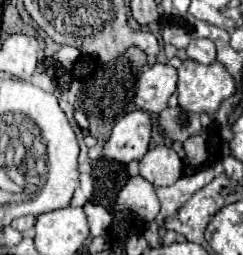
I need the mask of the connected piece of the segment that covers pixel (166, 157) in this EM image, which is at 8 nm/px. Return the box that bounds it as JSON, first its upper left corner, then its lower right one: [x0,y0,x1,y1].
[140,145,182,187]

